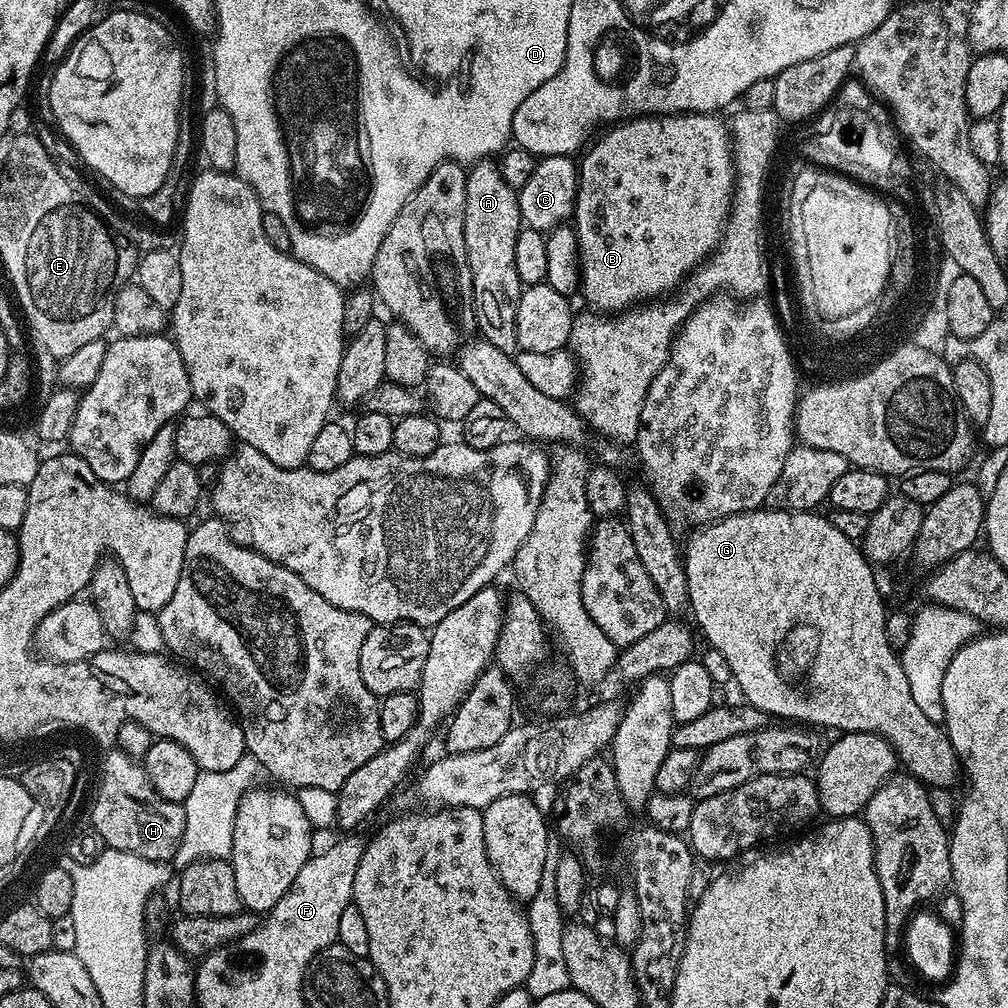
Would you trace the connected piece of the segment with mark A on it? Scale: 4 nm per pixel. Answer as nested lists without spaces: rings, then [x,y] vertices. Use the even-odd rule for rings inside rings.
[[[479,161],[467,169],[464,237],[466,258],[472,271],[472,300],[476,304],[476,327],[490,346],[512,354],[517,351],[518,302],[522,285],[514,270],[514,245],[522,227],[520,197],[502,178],[499,163]]]

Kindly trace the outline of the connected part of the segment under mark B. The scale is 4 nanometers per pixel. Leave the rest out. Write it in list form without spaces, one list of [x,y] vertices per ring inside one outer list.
[[[681,112],[670,116],[637,116],[634,120],[622,120],[605,127],[583,149],[578,160],[576,205],[572,211],[572,220],[580,251],[580,287],[578,292],[579,295],[584,295],[584,300],[588,303],[585,305],[589,309],[600,314],[619,314],[643,305],[645,302],[667,297],[669,294],[675,293],[676,289],[684,283],[686,277],[695,272],[719,248],[721,240],[724,239],[728,213],[732,211],[732,193],[736,186],[736,166],[732,163],[730,128],[725,121],[723,124],[719,120],[720,118],[719,115],[710,112]]]

